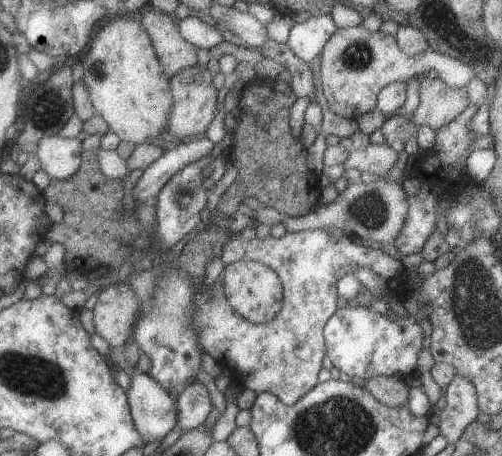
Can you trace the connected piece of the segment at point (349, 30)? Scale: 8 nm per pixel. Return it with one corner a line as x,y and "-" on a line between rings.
362,24
338,28
322,46
319,55
319,75
322,95
329,108
336,114
355,120
375,108
377,93
392,82
406,82
411,77
421,78
429,69
439,73
441,80
452,89
465,88
474,77
471,65
430,50
415,56
407,56
400,51
394,36
380,30
371,32

